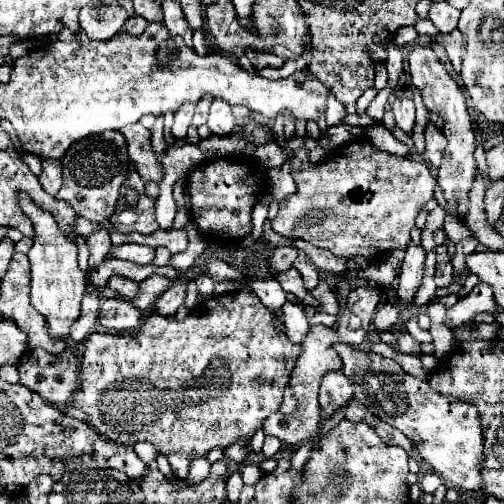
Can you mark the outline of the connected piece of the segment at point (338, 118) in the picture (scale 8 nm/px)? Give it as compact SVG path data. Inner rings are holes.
M329 93L327 97L327 109L325 109L325 119L327 119L327 127L333 127L333 125L341 125L343 123L343 117L345 117L345 105L339 103L333 93Z

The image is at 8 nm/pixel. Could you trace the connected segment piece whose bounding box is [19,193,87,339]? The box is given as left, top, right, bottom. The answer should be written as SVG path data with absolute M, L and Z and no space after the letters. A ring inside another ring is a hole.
M19 193L19 207L31 219L35 229L33 247L27 253L31 263L31 303L47 319L49 333L53 337L65 339L69 335L73 319L79 317L79 307L87 285L85 273L79 269L77 263L77 243L73 241L73 237L67 237L59 229L55 217L37 207L31 197L27 197L27 193Z

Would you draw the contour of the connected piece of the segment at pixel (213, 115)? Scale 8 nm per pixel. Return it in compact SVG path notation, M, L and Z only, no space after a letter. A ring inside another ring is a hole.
M213 99L211 103L211 111L209 111L209 121L207 127L211 129L213 135L231 135L235 121L233 121L233 113L231 113L231 105L227 105L227 101L219 101Z

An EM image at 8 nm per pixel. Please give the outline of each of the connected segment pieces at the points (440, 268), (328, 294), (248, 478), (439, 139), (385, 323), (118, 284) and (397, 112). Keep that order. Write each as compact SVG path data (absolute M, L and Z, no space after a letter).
M437 229L434 234L436 243L435 253L437 258L437 271L435 271L435 283L439 289L449 287L453 283L453 265L449 259L447 242L449 237L443 229Z
M319 283L319 285L311 291L311 295L319 301L319 305L317 305L317 311L319 311L319 313L331 313L331 315L335 315L335 313L339 311L337 297L335 297L333 291L329 289L329 285Z
M245 463L245 465L241 467L241 475L243 475L245 485L255 485L257 479L261 477L261 471L259 471L259 467L257 467L255 463Z
M431 123L425 127L425 155L427 155L427 161L433 163L435 167L439 167L441 163L441 153L445 149L445 137L441 133L441 129L433 127Z
M381 303L375 311L375 319L373 319L377 331L387 331L399 325L399 309L391 303Z
M113 275L107 285L109 285L109 289L113 289L113 291L117 293L117 297L121 297L121 299L125 299L125 301L135 299L137 293L139 293L139 285L133 283L131 279L121 277L121 275Z
M407 97L395 99L395 103L393 103L393 117L395 117L395 123L397 123L397 127L401 131L411 133L413 125L415 125L415 105L413 105L413 101L407 99Z

